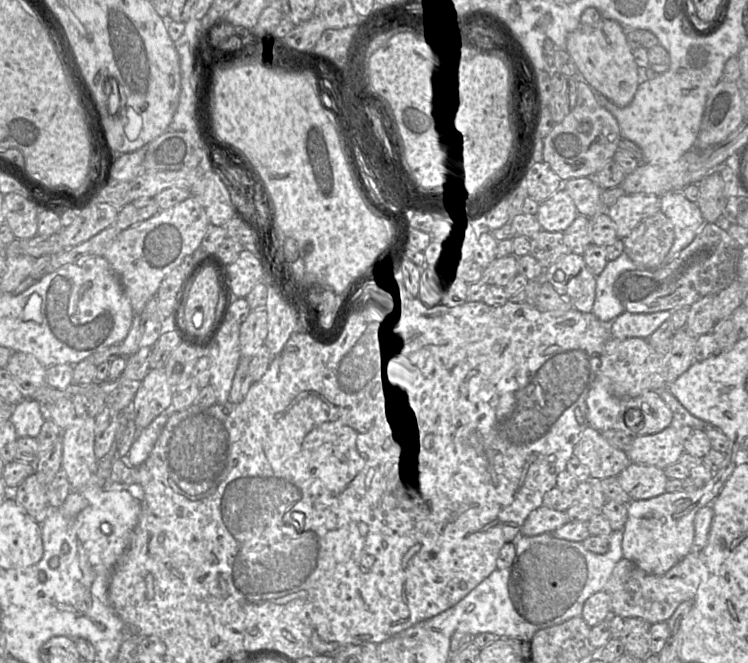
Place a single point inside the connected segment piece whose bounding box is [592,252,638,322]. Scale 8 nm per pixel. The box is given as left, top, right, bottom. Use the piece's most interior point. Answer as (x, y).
(607, 306)

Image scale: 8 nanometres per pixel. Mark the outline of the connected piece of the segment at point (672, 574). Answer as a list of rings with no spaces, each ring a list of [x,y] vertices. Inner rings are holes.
[[[690,552],[662,575],[650,575],[634,562],[622,558],[613,568],[604,590],[611,598],[611,613],[622,618],[640,618],[649,624],[666,622],[684,601],[693,601],[709,571],[700,553]]]

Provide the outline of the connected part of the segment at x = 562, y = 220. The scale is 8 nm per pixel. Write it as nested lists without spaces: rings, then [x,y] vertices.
[[[562,187],[540,204],[536,217],[543,230],[563,232],[578,215],[572,198]]]

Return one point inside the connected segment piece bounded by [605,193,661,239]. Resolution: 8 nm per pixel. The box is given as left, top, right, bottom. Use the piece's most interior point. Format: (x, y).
(629, 210)

